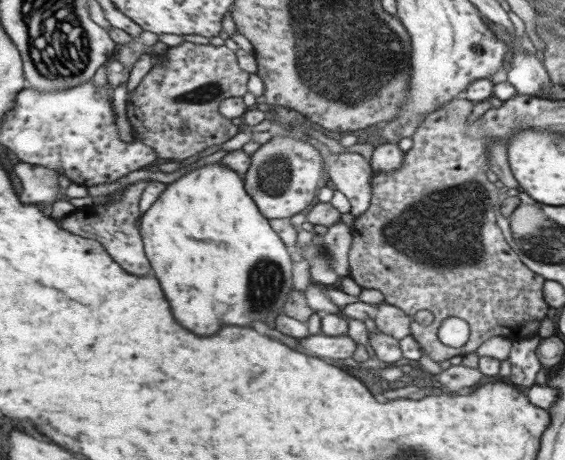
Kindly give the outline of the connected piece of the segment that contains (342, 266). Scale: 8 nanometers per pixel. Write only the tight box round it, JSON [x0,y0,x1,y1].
[302,220,352,287]

